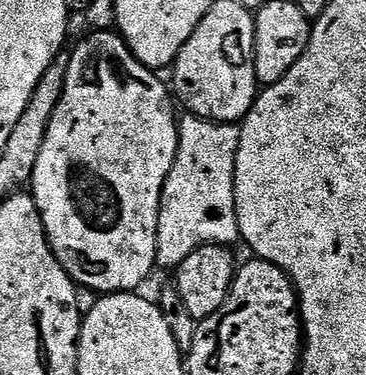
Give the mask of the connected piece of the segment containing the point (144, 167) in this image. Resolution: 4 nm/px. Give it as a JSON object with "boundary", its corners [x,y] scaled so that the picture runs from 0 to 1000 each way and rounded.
{"boundary":[[[317,80],[243,88],[243,96],[189,147],[189,181],[183,184],[172,259],[139,312],[139,333],[128,339],[128,365],[117,376],[117,397],[107,403],[107,429],[96,429],[85,517],[96,547],[112,560],[117,600],[134,627],[134,659],[202,755],[224,768],[246,765],[249,773],[265,776],[262,781],[372,779],[383,768],[374,763],[429,712],[429,613],[434,611],[440,507],[467,461],[467,440],[484,416],[484,344],[489,336],[486,299],[473,299],[475,256],[467,251],[454,213],[448,221],[429,200],[437,197],[426,187],[393,179],[363,149],[363,139],[355,136],[342,107]]]}

